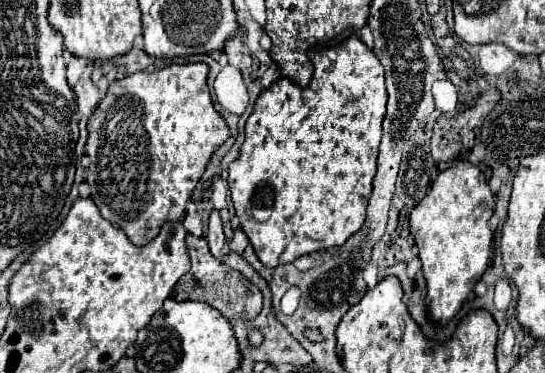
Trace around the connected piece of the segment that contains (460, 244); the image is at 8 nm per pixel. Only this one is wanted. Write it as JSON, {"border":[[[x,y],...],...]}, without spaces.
{"border":[[[455,160],[451,168],[443,170],[437,180],[431,184],[429,194],[413,208],[411,212],[411,234],[419,248],[419,260],[423,264],[423,276],[427,280],[427,298],[425,306],[429,312],[429,318],[435,324],[447,324],[465,304],[469,294],[473,292],[473,286],[479,282],[483,272],[489,266],[491,256],[491,242],[493,232],[489,230],[487,222],[495,210],[493,194],[489,190],[489,172],[485,174],[479,166],[473,166],[471,162]]]}

